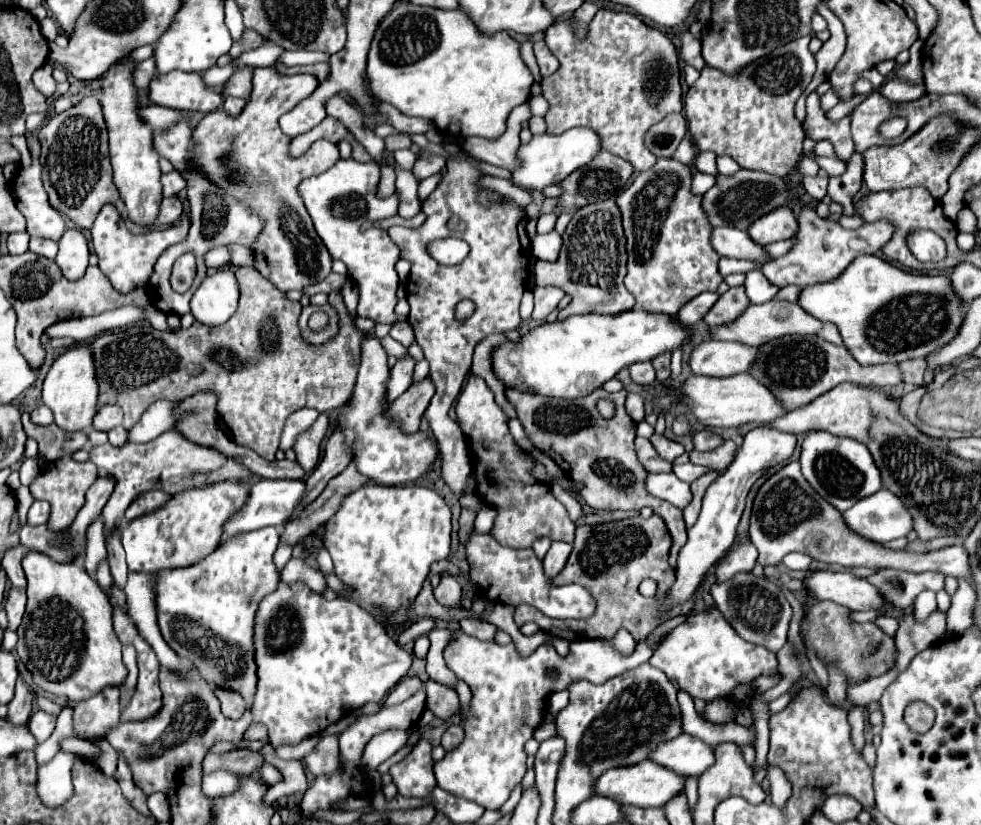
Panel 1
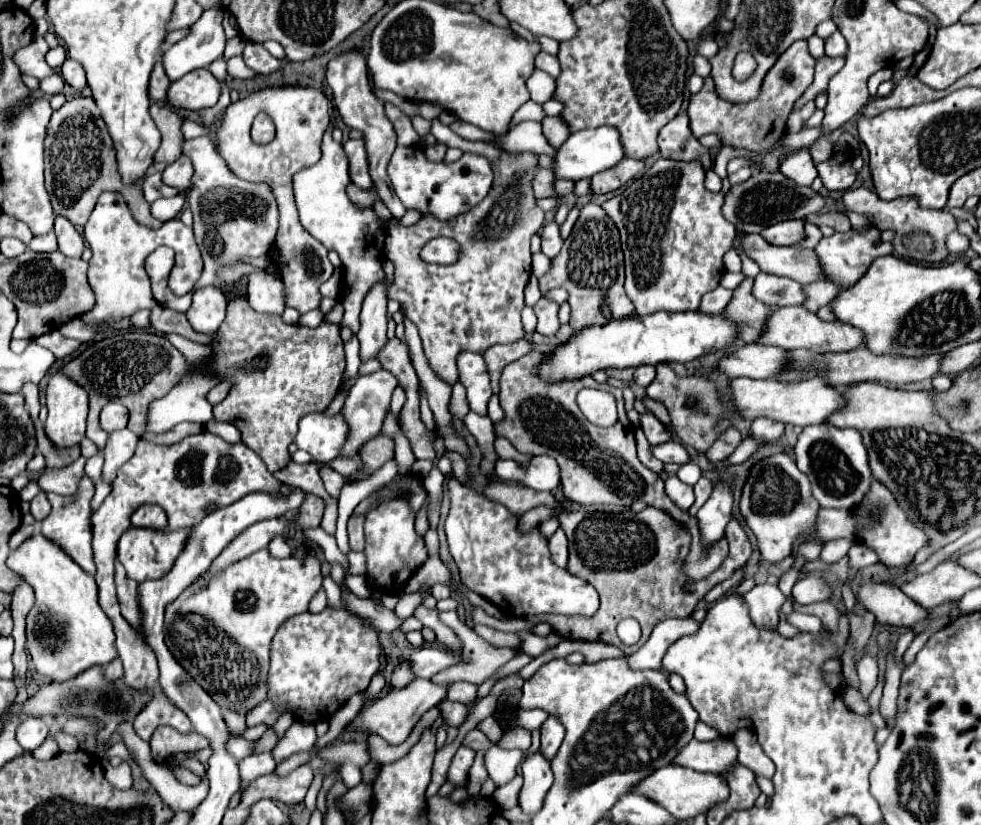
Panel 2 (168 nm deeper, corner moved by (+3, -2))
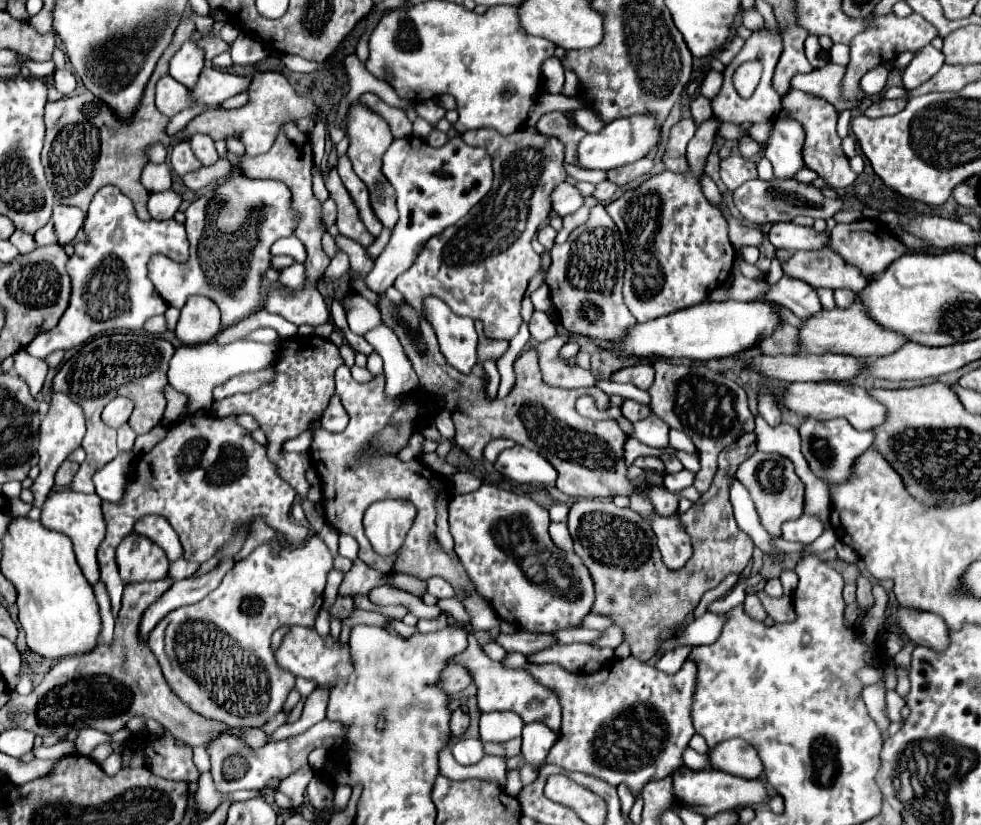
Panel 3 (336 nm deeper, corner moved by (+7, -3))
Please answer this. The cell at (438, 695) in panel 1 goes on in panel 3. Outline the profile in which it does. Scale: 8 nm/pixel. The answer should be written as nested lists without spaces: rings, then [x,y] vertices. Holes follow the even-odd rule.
[[[461,708],[453,710],[453,714],[451,714],[451,724],[449,724],[449,726],[451,726],[451,734],[453,734],[453,736],[461,736],[469,727],[469,714],[463,712]]]

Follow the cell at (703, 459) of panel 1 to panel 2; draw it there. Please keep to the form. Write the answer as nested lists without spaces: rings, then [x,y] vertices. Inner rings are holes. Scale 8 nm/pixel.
[[[673,439],[651,447],[651,453],[653,453],[659,461],[663,461],[663,463],[677,463],[677,465],[689,463],[689,453],[685,451],[685,447],[683,447],[679,441],[673,441]]]

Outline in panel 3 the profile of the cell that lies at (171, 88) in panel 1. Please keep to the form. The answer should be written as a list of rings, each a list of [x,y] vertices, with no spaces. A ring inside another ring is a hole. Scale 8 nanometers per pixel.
[[[203,68],[197,86],[191,90],[191,98],[197,104],[205,104],[205,106],[221,106],[221,102],[225,102],[227,98],[247,90],[249,86],[249,76],[235,76],[235,74],[227,74],[215,68]]]

